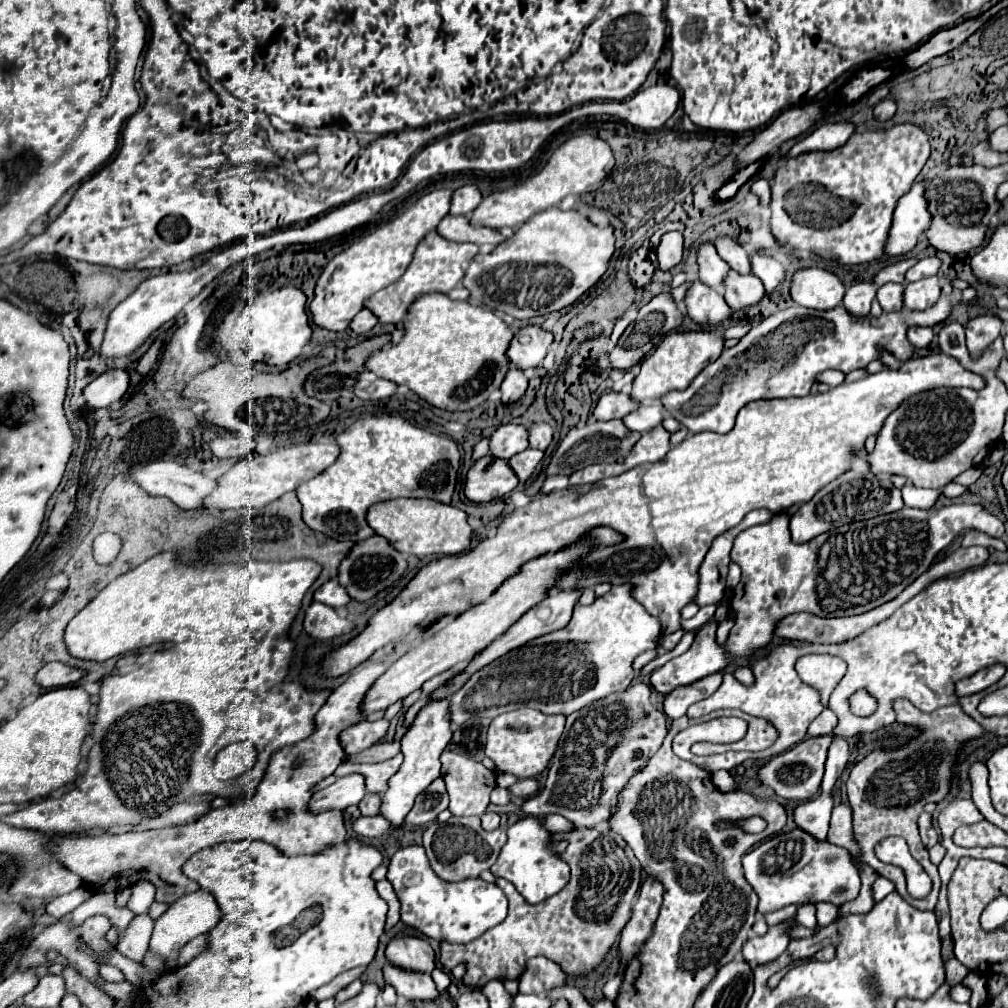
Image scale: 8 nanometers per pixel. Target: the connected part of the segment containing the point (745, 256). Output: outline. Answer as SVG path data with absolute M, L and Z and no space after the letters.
M719 237L713 241L715 249L719 255L723 255L723 259L731 265L733 271L741 273L741 275L749 275L751 273L751 259L749 253L731 237Z

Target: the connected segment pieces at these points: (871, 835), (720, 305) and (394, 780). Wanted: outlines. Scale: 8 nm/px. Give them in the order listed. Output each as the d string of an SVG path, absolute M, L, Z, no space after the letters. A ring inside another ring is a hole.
M895 699L895 715L897 715L897 723L903 725L911 725L915 729L919 729L919 735L913 737L909 743L899 745L895 749L879 749L873 751L871 755L867 755L863 761L859 761L849 775L847 781L847 797L853 809L853 829L855 829L855 839L861 843L861 861L865 861L867 865L871 865L881 877L887 877L895 883L897 891L901 893L901 897L917 907L917 909L925 909L925 911L933 911L939 899L939 889L941 889L941 879L937 873L937 867L933 863L929 863L929 855L927 849L921 843L919 837L919 829L917 829L917 819L923 813L923 807L931 801L941 801L949 795L951 791L951 783L953 783L953 767L959 761L959 751L963 749L963 745L971 739L979 739L985 735L985 729L975 723L971 717L967 717L961 709L961 705L949 705L943 709L937 709L935 713L919 713L919 709L915 709L907 699ZM885 837L903 837L911 849L911 855L923 865L923 869L929 873L929 877L933 879L933 891L931 897L927 899L913 899L907 893L905 887L905 877L903 871L895 865L887 865L881 863L875 857L875 845L885 839Z
M701 281L691 285L685 297L685 307L695 323L721 323L733 315L733 309L725 303L723 295Z
M429 699L429 703L417 713L413 723L407 727L407 733L401 739L401 753L405 755L405 761L391 777L387 793L383 793L383 805L381 815L389 817L393 825L401 825L405 815L411 811L415 797L427 789L439 775L441 775L441 761L439 755L451 741L451 721L449 721L449 699Z

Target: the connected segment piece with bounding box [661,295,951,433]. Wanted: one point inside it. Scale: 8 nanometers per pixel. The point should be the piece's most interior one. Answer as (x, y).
(769, 361)

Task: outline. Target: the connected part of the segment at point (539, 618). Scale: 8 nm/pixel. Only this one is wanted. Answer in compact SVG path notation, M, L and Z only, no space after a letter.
M573 589L573 591L557 591L557 593L549 595L543 603L535 605L535 609L529 609L515 625L511 625L511 629L509 629L503 637L499 637L499 641L495 641L495 645L491 645L491 649L487 649L487 653L479 653L479 657L475 657L473 661L469 661L469 665L463 669L463 673L455 675L455 679L449 681L443 689L437 689L437 691L435 691L435 697L449 697L451 693L455 693L475 671L479 671L481 667L485 667L491 659L497 659L497 657L501 657L503 653L507 653L507 651L511 651L511 649L517 649L517 647L525 645L527 641L531 641L531 639L535 639L535 637L541 637L541 635L547 635L547 633L551 633L551 631L563 629L563 627L569 623L571 615L573 615L573 609L575 609L575 605L579 603L579 597L581 597L581 591L577 591L577 589Z

